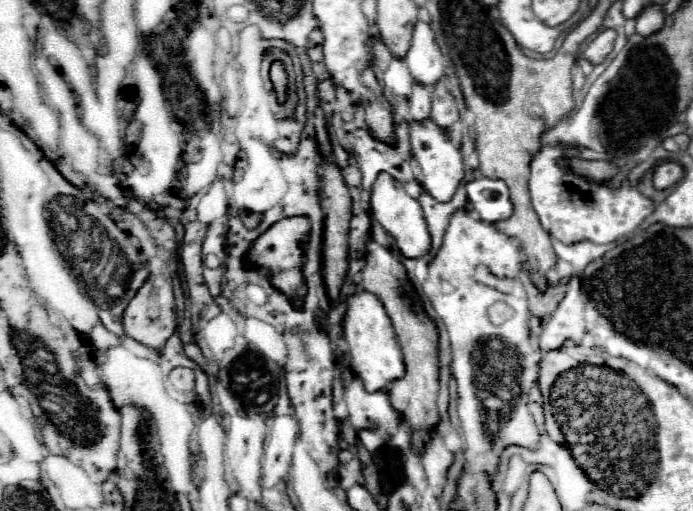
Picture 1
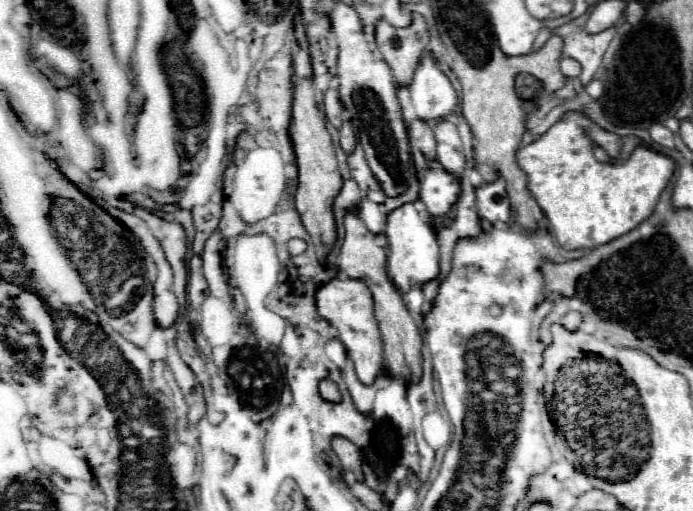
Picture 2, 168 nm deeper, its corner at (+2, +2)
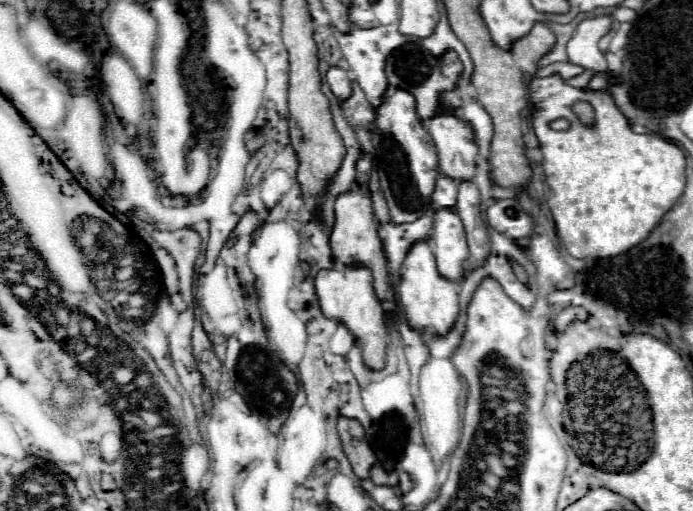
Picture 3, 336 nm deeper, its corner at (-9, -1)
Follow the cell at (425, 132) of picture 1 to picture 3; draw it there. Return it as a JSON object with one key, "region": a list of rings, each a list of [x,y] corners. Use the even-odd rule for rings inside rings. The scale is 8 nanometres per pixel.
{"region":[[[441,207],[435,211],[431,241],[439,273],[451,281],[457,279],[465,271],[469,259],[465,227],[457,213],[457,207]]]}

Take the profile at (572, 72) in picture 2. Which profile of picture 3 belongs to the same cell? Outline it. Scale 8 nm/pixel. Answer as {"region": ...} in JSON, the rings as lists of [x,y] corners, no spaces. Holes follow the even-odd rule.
{"region":[[[551,63],[551,65],[545,65],[539,69],[537,77],[551,77],[551,75],[559,75],[561,79],[569,79],[569,77],[575,77],[575,75],[581,75],[583,73],[583,67],[581,65],[573,65],[573,63]]]}

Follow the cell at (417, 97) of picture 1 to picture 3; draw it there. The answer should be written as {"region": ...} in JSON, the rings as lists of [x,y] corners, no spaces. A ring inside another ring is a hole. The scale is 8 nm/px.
{"region":[[[439,173],[435,181],[435,191],[433,191],[433,207],[435,209],[453,207],[455,197],[457,197],[457,183],[451,177]]]}

